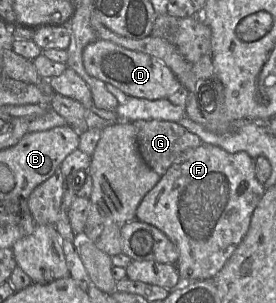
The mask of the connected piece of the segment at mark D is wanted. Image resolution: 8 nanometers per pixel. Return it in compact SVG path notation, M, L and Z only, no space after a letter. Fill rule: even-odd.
M97 39L88 44L83 50L83 64L91 76L112 84L125 94L137 98L149 100L168 98L182 86L163 61L146 53L126 49L109 40Z

